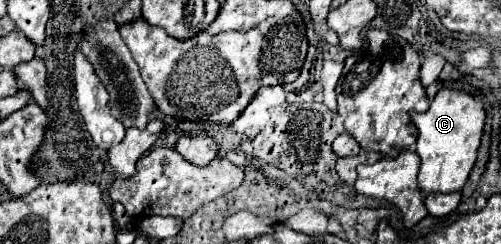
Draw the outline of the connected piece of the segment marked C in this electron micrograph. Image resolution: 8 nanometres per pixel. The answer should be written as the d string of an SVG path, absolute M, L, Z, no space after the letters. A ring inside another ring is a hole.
M441 88L427 112L423 114L411 112L411 122L417 126L419 132L415 152L421 158L421 168L419 168L421 192L423 194L459 192L467 182L467 176L477 158L477 148L485 124L483 104L461 90Z

